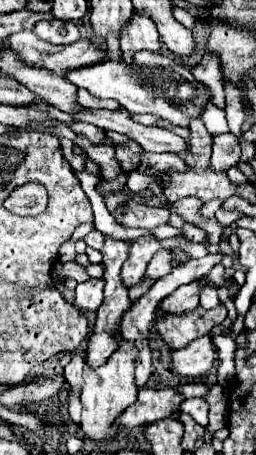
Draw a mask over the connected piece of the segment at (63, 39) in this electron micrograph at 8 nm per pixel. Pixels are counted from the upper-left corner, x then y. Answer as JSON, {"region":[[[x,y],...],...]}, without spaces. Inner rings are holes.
{"region":[[[41,21],[35,25],[35,35],[41,37],[43,41],[49,41],[53,45],[69,45],[79,39],[79,31],[73,23],[63,23],[63,21]]]}

